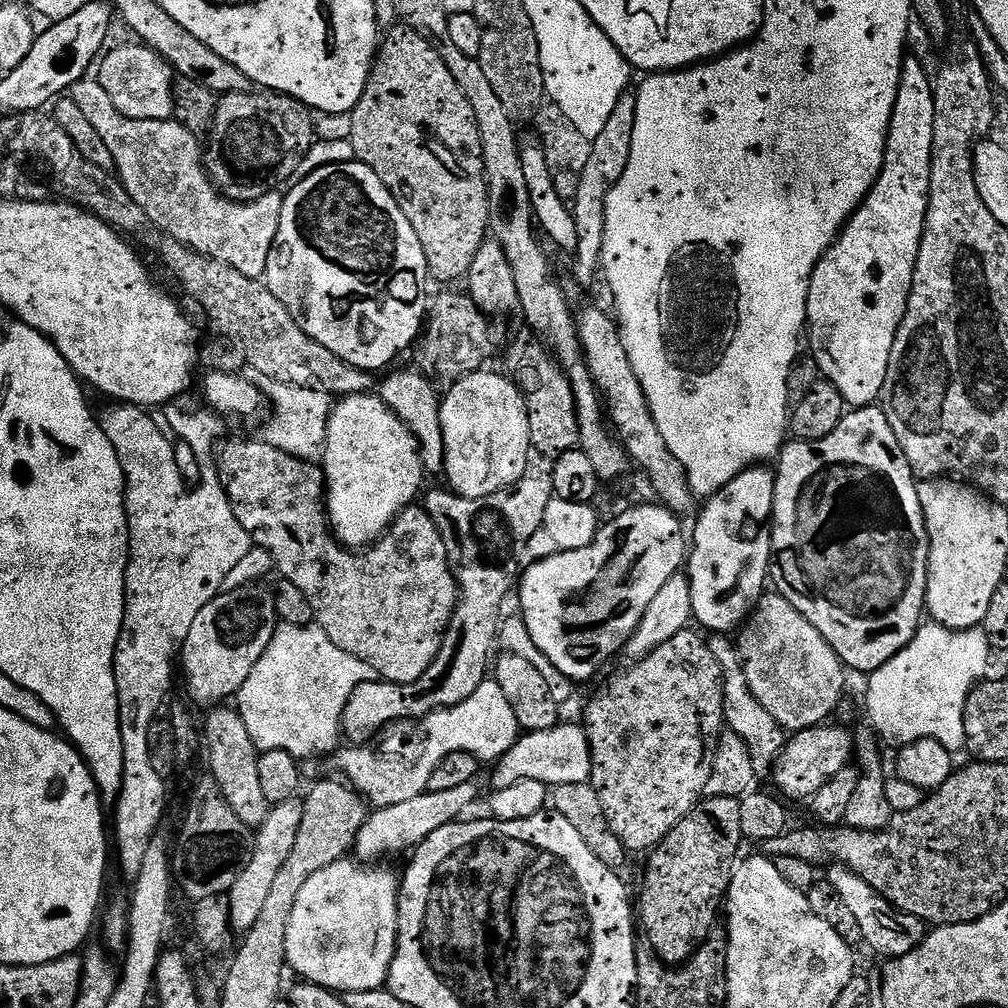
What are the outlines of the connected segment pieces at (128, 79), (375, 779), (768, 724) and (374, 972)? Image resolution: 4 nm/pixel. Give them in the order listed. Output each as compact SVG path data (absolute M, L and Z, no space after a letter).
M139 42L105 51L98 64L99 82L110 94L114 106L126 118L135 120L171 120L174 116L174 73L157 52Z
M485 678L478 686L478 690L474 690L474 694L470 694L453 708L437 708L436 711L421 716L418 720L395 720L394 723L387 724L367 744L347 746L348 748L342 749L340 753L337 751L331 760L333 759L333 766L341 772L337 773L351 784L373 809L385 808L398 806L398 802L418 798L420 793L427 792L430 774L434 774L434 766L438 766L438 762L442 762L446 754L468 752L481 762L487 762L487 760L495 762L516 745L521 732L518 718L515 717L514 710L510 708L505 695L502 694L502 689L496 684L495 679Z
M724 634L713 635L711 639L707 641L707 646L720 664L724 685L723 723L728 723L727 731L742 738L742 742L749 748L755 775L760 778L767 777L771 773L773 764L776 763L776 757L784 748L786 733L778 722L774 722L774 718L770 718L770 714L766 714L766 710L762 710L762 704L754 698L754 694L747 685L746 674L743 673L743 666L740 664L733 641L731 639L728 641L729 637Z
M345 858L327 864L322 870L318 870L318 874L314 874L310 878L310 882L306 882L306 886L302 886L302 890L298 890L298 898L294 902L294 910L290 910L290 922L286 926L286 950L284 951L284 959L287 967L297 972L301 981L317 984L323 988L329 988L331 992L343 994L346 992L369 992L375 988L383 989L388 982L388 970L392 965L392 958L396 953L396 923L398 922L398 910L396 909L396 901L398 899L398 876L392 873L388 868L380 868L384 866L365 866L363 863L357 862L352 858Z

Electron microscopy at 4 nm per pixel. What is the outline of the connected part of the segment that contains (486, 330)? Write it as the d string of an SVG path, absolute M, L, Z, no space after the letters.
M444 290L433 304L431 301L426 312L426 327L415 352L420 372L455 382L471 372L481 371L487 365L484 363L496 352L496 332L492 329L493 321L478 310L469 296L463 291L448 291L452 290Z

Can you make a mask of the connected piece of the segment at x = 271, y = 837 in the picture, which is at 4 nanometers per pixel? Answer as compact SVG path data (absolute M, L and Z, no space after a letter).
M293 798L281 804L271 805L266 818L259 826L252 841L252 855L248 857L242 874L238 874L238 882L226 893L226 911L229 925L243 934L258 918L262 911L262 905L266 902L268 892L274 883L278 870L290 856L290 850L294 848L294 838L298 836L298 826L302 824L303 799Z

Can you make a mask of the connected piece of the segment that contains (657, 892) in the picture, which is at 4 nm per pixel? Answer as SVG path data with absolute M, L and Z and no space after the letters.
M710 797L700 803L666 834L661 844L651 849L647 857L648 869L644 872L644 885L640 888L638 924L644 927L647 947L656 959L669 966L679 966L709 939L712 923L716 920L716 900L723 901L728 894L728 883L732 881L732 869L737 859L736 851L744 840L742 814L739 799L734 797Z

